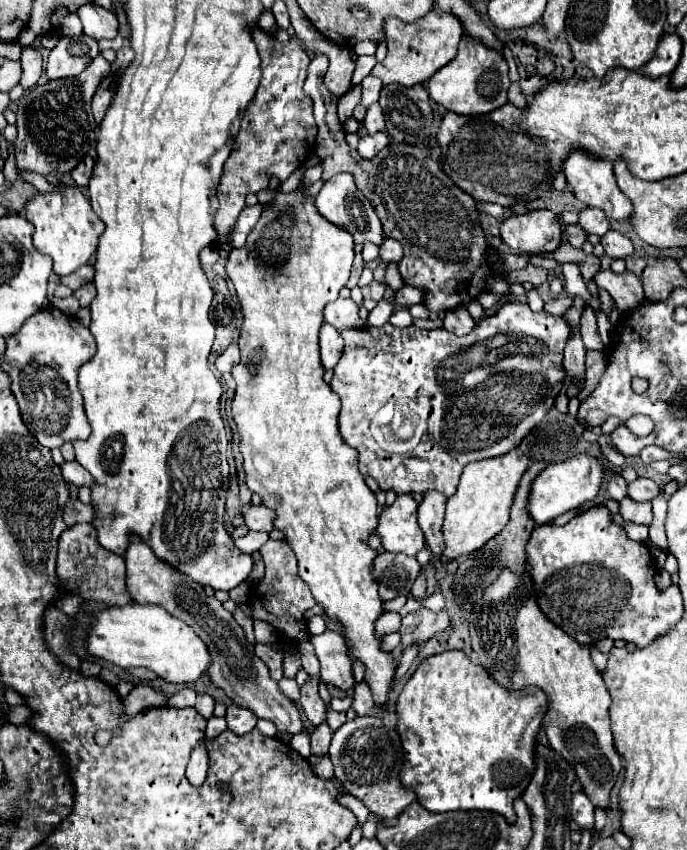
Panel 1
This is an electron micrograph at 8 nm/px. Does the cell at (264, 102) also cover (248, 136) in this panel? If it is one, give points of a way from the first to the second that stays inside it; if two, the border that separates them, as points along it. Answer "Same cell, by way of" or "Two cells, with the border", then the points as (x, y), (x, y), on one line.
Same cell, by way of (258, 121)

